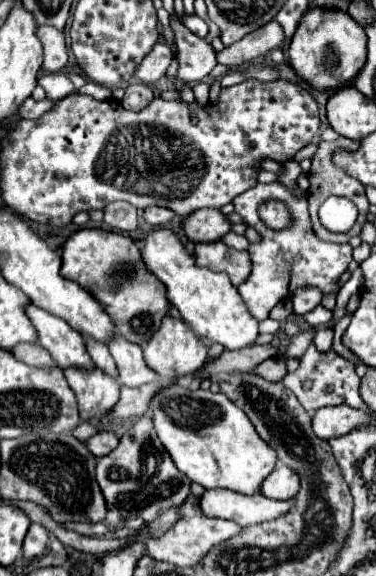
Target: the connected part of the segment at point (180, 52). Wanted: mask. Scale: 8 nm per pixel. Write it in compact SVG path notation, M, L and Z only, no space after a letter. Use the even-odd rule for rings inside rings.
M177 16L171 18L171 28L175 32L177 44L177 58L179 58L179 72L177 78L183 82L193 82L205 78L217 66L217 52L213 46L189 32Z

